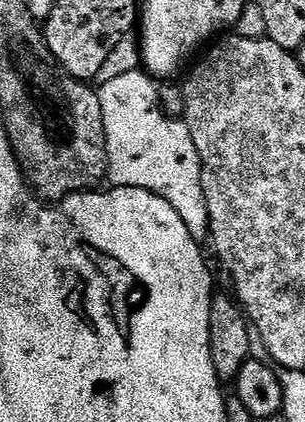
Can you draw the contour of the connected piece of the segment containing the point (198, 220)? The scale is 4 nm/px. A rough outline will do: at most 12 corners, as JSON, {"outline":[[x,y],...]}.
{"outline":[[142,69],[97,90],[106,181],[173,204],[196,242],[211,221],[186,122]]}

